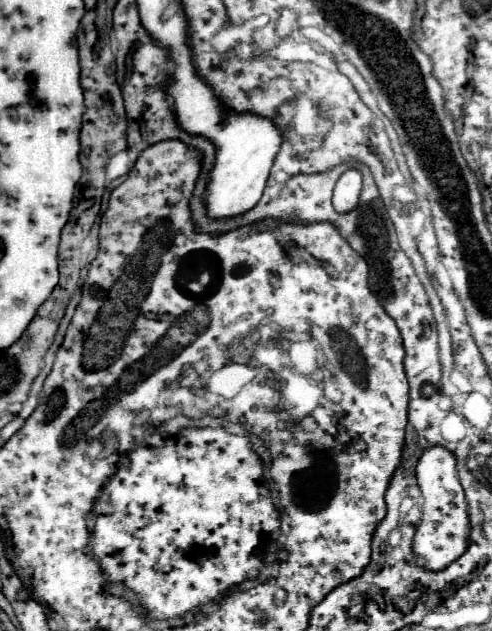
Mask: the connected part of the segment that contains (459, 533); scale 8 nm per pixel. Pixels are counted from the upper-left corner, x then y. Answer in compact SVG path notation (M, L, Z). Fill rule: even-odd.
M429 446L417 462L417 484L423 496L423 520L413 538L413 552L423 556L429 570L443 570L467 548L469 518L463 488L457 478L455 454L443 446Z

